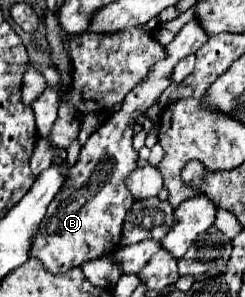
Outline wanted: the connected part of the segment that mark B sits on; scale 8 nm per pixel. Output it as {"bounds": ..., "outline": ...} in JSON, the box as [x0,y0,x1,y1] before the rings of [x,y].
{"bounds":[31,20,207,272],"outline":[[[189,20],[175,36],[175,40],[165,48],[167,56],[155,62],[155,66],[151,66],[151,70],[147,72],[147,78],[143,78],[125,96],[121,110],[115,112],[107,120],[107,124],[101,124],[85,142],[77,164],[73,166],[73,170],[69,170],[67,182],[49,204],[39,232],[33,238],[31,256],[41,260],[49,272],[67,272],[69,268],[75,268],[85,260],[105,256],[119,246],[123,218],[133,204],[131,192],[125,186],[125,178],[137,168],[137,152],[131,146],[133,124],[161,96],[161,92],[169,84],[173,84],[175,66],[185,56],[195,54],[205,42],[207,34],[199,26],[199,22]]]}

